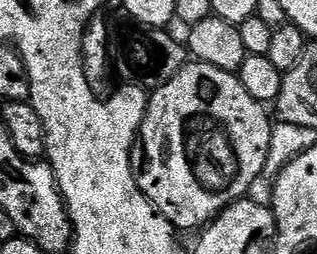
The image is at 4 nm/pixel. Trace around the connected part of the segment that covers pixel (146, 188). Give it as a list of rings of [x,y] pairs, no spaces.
[[[196,61],[186,62],[185,67],[179,69],[179,73],[175,73],[175,77],[171,77],[171,81],[167,81],[162,87],[156,88],[148,96],[145,104],[145,116],[139,132],[139,147],[145,150],[145,164],[142,167],[140,164],[137,183],[141,187],[142,193],[152,203],[153,208],[168,223],[172,223],[178,232],[184,233],[184,231],[193,230],[196,232],[198,229],[204,228],[206,224],[216,219],[226,207],[236,203],[238,199],[246,198],[252,192],[249,190],[256,185],[257,178],[264,173],[265,166],[269,163],[269,150],[273,147],[273,127],[269,124],[269,115],[265,111],[268,111],[266,104],[255,101],[255,97],[251,97],[251,93],[247,93],[247,89],[243,89],[241,80],[237,78],[234,72],[215,69],[215,65]]]

